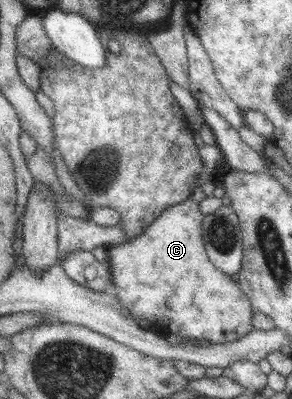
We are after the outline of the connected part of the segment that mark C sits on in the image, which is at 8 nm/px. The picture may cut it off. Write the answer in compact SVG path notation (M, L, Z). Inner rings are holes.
M190 197L164 209L138 236L117 246L105 247L106 264L111 274L111 284L116 289L116 299L124 310L139 320L145 318L152 325L160 326L164 333L188 337L191 341L206 340L223 343L238 340L253 328L252 310L247 296L229 275L214 268L206 257L201 237L201 221L204 220L198 203Z

